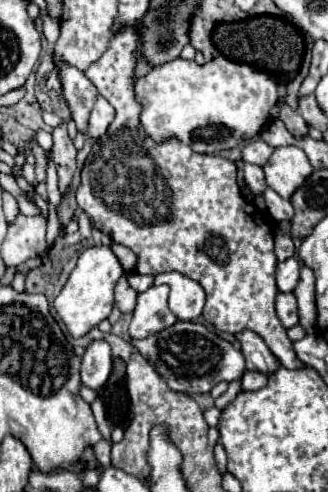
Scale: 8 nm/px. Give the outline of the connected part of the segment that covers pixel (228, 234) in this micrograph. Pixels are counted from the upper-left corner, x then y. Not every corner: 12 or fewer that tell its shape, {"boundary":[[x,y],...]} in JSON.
{"boundary":[[143,24],[85,70],[117,110],[77,204],[139,274],[301,370],[237,166],[143,130]]}

